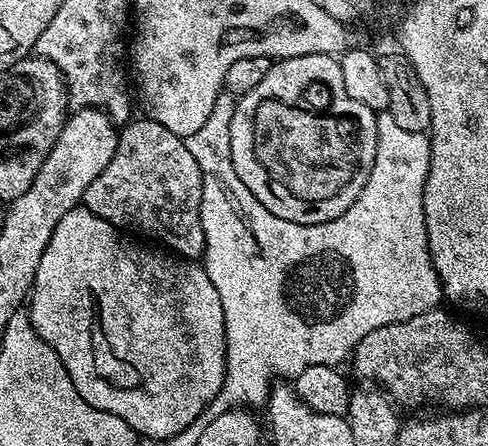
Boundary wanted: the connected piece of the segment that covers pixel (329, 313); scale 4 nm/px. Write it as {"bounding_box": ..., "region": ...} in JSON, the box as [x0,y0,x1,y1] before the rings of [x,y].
{"bounding_box":[185,91,443,417],"region":[[[222,91],[215,99],[215,107],[211,107],[211,115],[207,115],[207,123],[195,131],[195,135],[185,138],[187,151],[195,155],[195,163],[199,163],[199,171],[203,175],[203,195],[201,196],[201,222],[203,223],[203,239],[205,240],[205,252],[203,254],[203,267],[215,283],[215,291],[219,291],[219,303],[223,303],[223,323],[225,324],[225,382],[219,391],[219,395],[210,403],[207,413],[209,417],[217,417],[225,410],[234,407],[254,407],[253,405],[264,406],[269,399],[269,390],[275,379],[296,379],[307,367],[316,365],[340,366],[341,360],[348,358],[356,349],[359,339],[363,335],[375,331],[375,327],[387,327],[387,323],[399,323],[403,319],[411,319],[415,315],[423,315],[423,311],[436,309],[443,301],[443,286],[437,278],[437,272],[433,266],[433,260],[429,254],[429,240],[427,239],[427,223],[423,211],[423,195],[427,183],[427,171],[431,163],[431,147],[429,138],[425,133],[406,131],[391,119],[387,111],[377,113],[377,142],[375,143],[375,163],[371,167],[371,175],[367,175],[367,183],[363,191],[333,221],[319,223],[318,225],[300,225],[291,223],[287,219],[279,219],[279,215],[271,215],[251,191],[235,175],[231,163],[231,131],[229,124],[235,115],[237,102],[231,93]]]}

